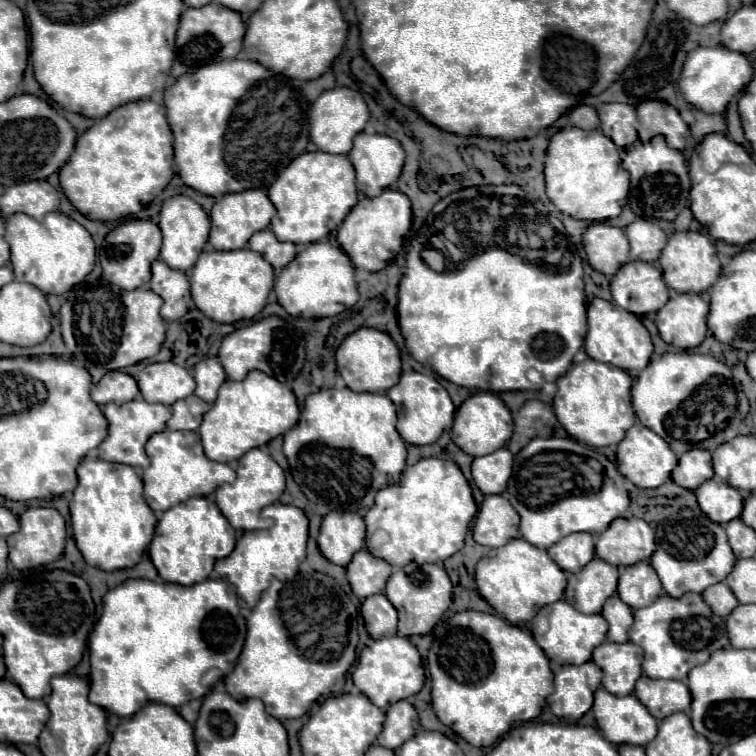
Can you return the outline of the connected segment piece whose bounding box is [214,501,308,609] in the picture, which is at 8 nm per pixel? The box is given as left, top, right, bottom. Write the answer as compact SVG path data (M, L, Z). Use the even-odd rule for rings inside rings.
M272 503L262 509L262 517L272 519L272 527L260 529L260 531L246 531L238 543L232 555L226 559L216 561L214 571L218 577L224 577L236 587L238 597L252 609L260 593L268 587L270 579L280 579L280 581L290 581L298 573L298 565L306 559L306 539L308 539L308 519L302 513L302 509L294 505L284 505L284 503Z

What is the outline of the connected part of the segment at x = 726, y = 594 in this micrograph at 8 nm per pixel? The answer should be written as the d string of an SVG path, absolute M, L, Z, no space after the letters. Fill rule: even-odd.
M716 583L708 587L708 591L704 591L702 597L712 607L712 611L720 617L728 617L732 609L738 605L738 599L732 595L732 591L724 583Z

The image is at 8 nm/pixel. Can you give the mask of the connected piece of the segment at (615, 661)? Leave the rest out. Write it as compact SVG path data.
M606 641L594 649L592 661L604 671L602 685L604 685L604 689L612 691L612 695L630 695L634 691L636 679L642 675L642 649L638 645L634 645L632 641L626 641L626 643Z

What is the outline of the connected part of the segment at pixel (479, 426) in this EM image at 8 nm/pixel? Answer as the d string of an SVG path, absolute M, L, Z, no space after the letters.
M480 391L470 395L456 411L456 419L454 419L454 427L450 431L452 441L468 455L472 457L480 457L480 455L488 455L500 447L504 447L508 443L512 435L512 415L508 411L508 407L504 405L504 401L496 395L496 393L488 393L488 391Z

